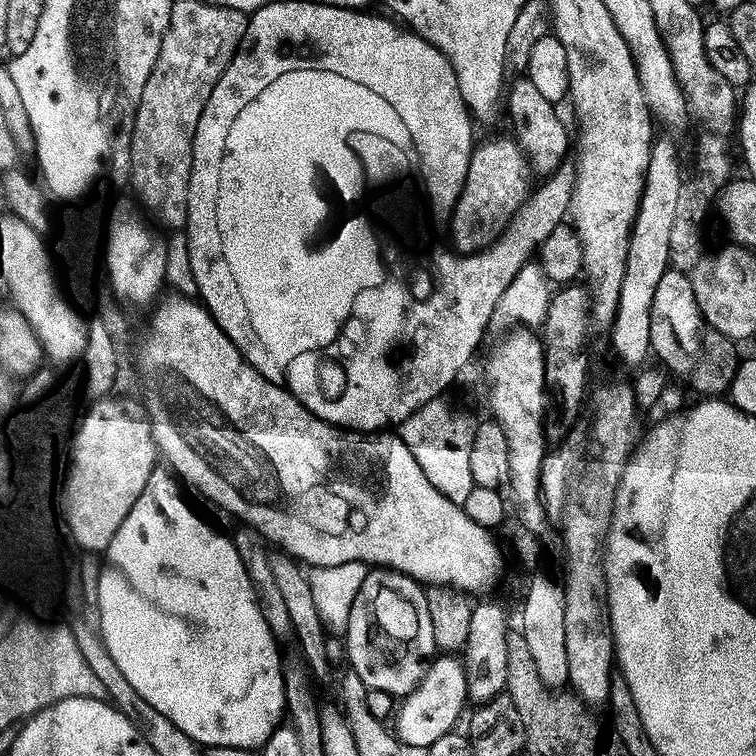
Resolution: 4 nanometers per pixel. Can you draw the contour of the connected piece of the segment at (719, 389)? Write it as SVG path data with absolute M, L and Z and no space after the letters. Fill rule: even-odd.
M668 270L662 274L654 293L653 309L650 310L650 326L654 333L651 355L664 360L660 361L663 367L671 375L673 372L677 376L673 377L681 385L701 392L699 395L704 398L716 398L731 389L738 363L737 345L704 321L694 298L694 286L685 273Z

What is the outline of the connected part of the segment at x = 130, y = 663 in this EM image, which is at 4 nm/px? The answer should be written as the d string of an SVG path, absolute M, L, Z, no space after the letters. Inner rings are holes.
M158 466L150 474L150 482L146 482L146 490L134 502L130 514L118 526L118 534L110 542L110 546L103 553L100 577L98 578L98 598L94 602L94 608L100 611L100 639L102 647L108 651L111 663L122 675L130 681L130 686L158 710L158 714L166 714L182 734L186 734L191 740L201 746L217 748L218 746L234 746L235 748L263 749L264 744L274 734L274 730L281 727L285 719L284 706L284 666L282 652L279 652L278 641L273 636L270 626L266 626L266 618L262 618L260 603L256 597L254 586L250 582L250 574L246 574L246 566L242 566L242 558L238 550L232 544L231 535L219 532L208 520L203 520L192 509L192 504L180 493L181 481L167 467Z

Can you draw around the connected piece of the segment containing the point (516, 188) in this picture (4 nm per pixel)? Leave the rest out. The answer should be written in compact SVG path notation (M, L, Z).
M515 139L477 143L472 149L466 182L458 202L452 208L451 216L512 216L528 197L528 174L528 157Z

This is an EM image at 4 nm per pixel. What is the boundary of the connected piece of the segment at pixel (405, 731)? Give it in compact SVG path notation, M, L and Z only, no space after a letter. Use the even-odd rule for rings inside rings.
M452 654L437 655L428 665L420 685L399 701L398 711L394 716L394 721L396 720L394 732L399 743L427 750L437 738L442 738L442 734L451 732L457 727L456 719L459 718L464 704L468 703L468 675L464 672L463 663Z

